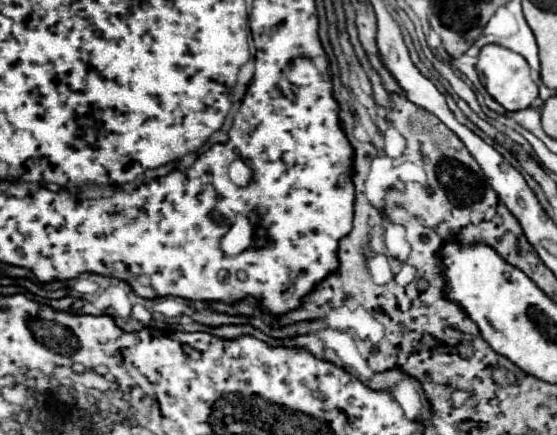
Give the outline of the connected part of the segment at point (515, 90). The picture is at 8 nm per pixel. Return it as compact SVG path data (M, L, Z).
M500 45L482 47L482 51L478 55L476 71L478 71L480 81L486 87L486 91L510 113L530 107L532 101L538 97L538 85L532 81L530 67L528 67L526 59L506 47L500 47Z

